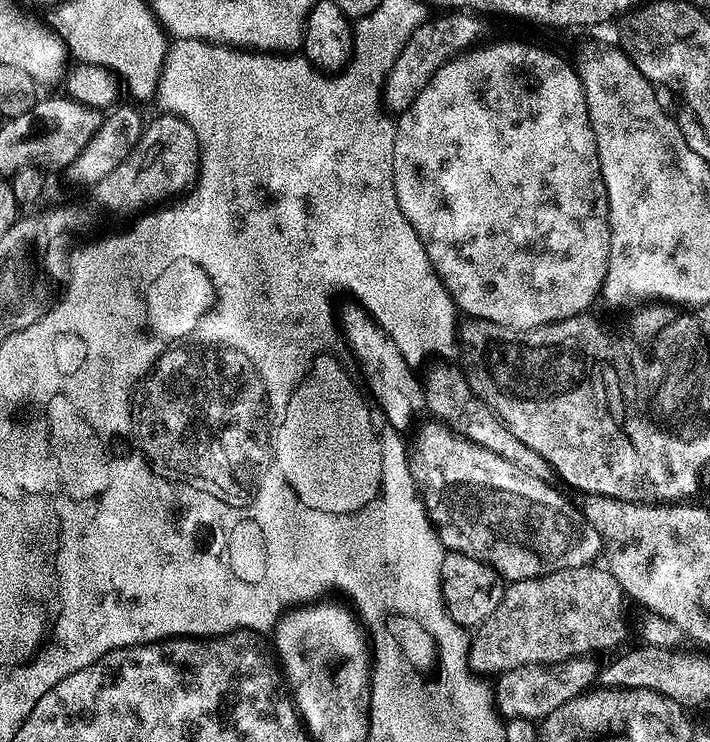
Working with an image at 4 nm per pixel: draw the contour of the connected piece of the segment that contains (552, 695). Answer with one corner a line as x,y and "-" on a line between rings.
582,655
557,664
527,664
499,673
494,680
496,711
504,718
521,716
533,722
543,720
554,710
558,710
558,706
589,691
597,683
598,664
592,660
595,659

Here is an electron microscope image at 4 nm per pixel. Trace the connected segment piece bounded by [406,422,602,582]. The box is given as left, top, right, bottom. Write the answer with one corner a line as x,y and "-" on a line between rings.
424,424
412,440
412,453
406,456
412,483
428,512
428,521
445,549
478,558
491,564
505,581
538,578
563,568
592,564
601,555
602,541
592,528
586,527
581,509
576,508
556,488
551,488
536,472
527,472
498,454
462,438
445,424

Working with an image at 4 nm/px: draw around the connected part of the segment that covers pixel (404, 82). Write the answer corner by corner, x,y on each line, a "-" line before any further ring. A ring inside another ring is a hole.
452,10
447,14
433,15
422,26
418,26
418,30
410,34
406,46
402,46
402,54
394,58
394,66
390,66
382,81
383,107
392,114
405,112
447,60
479,41
476,39
480,36
480,24
476,20
479,19
467,10

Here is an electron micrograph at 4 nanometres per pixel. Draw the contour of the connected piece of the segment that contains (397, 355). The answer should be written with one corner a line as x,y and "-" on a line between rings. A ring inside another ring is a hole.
349,303
342,305
340,310
338,308
339,335
346,348
352,351
352,356
360,367
359,379
367,395
374,404
376,399
375,407
377,409
380,407
384,411
389,426
398,428
407,422
412,412
424,408
424,390
421,381
412,374
413,365
403,356
402,350
391,340
387,331
376,323
371,313
360,303

